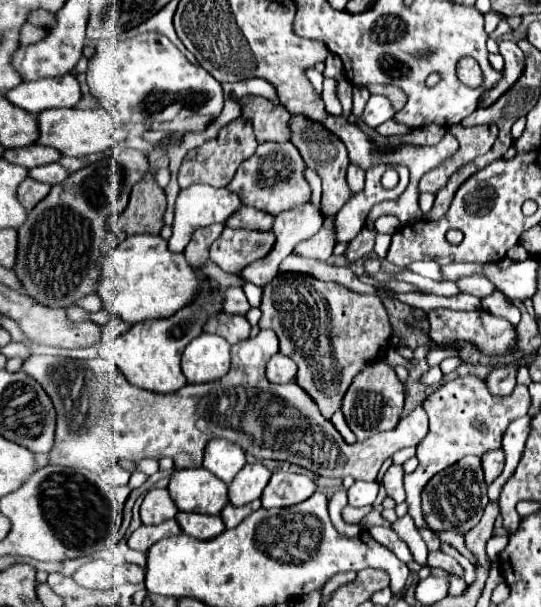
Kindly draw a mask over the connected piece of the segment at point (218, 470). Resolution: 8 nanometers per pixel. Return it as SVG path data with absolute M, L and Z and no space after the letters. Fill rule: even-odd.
M210 440L210 444L206 446L204 468L226 484L234 480L234 476L238 474L240 468L244 468L244 464L246 464L244 452L236 444L230 444L228 440Z

